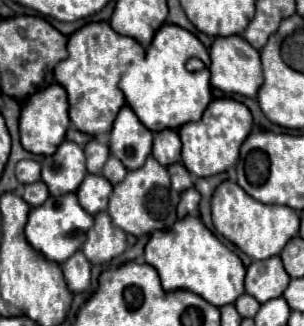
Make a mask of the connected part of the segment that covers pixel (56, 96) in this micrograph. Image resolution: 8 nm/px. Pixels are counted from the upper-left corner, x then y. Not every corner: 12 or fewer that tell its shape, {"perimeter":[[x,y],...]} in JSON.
{"perimeter":[[62,85],[22,101],[20,141],[52,155],[68,129]]}

